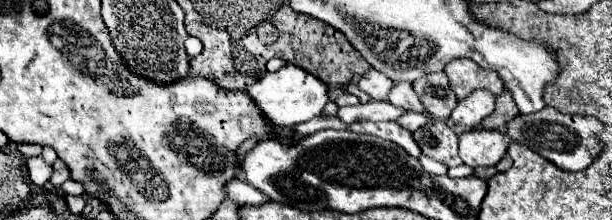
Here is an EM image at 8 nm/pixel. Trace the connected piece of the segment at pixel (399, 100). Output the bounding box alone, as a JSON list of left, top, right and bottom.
[389,82,425,112]

